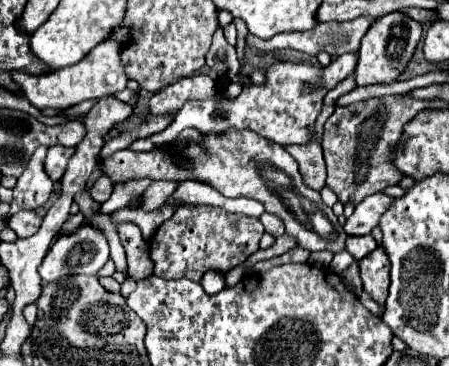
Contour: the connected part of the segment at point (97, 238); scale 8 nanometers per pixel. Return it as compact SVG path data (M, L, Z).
M90 225L80 227L76 233L60 237L38 267L38 275L44 283L52 283L66 275L96 275L108 261L108 241L102 231Z

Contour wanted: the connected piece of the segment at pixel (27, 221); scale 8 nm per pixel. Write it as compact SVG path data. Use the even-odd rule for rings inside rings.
M18 211L10 221L8 221L8 227L20 237L30 237L34 235L38 229L40 229L40 223L42 223L42 217L36 213L36 211Z

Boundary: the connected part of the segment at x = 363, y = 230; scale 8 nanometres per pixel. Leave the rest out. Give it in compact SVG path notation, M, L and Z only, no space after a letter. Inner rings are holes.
M376 193L376 195L370 195L368 199L364 199L362 203L358 203L354 213L348 217L348 221L344 225L346 235L368 235L378 225L380 217L392 205L392 201L394 199L384 193Z

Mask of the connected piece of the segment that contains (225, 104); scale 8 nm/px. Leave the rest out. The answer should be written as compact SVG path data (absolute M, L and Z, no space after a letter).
M340 55L324 69L314 69L312 63L294 63L294 61L276 61L266 69L266 81L262 85L248 85L234 99L218 97L206 101L190 101L174 117L172 125L162 133L156 133L148 139L138 139L130 145L132 151L150 151L158 145L170 143L178 137L178 133L186 127L194 127L202 135L224 135L230 129L244 131L250 129L264 139L278 145L306 145L316 141L318 135L314 131L316 117L322 111L322 101L330 89L334 89L342 79L348 77L356 67L356 55Z

